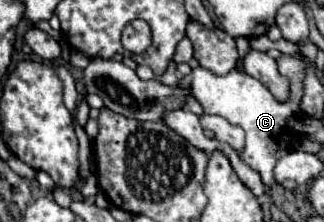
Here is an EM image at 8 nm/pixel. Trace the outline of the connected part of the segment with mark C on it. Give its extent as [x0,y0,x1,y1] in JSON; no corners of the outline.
[179,56,305,186]

